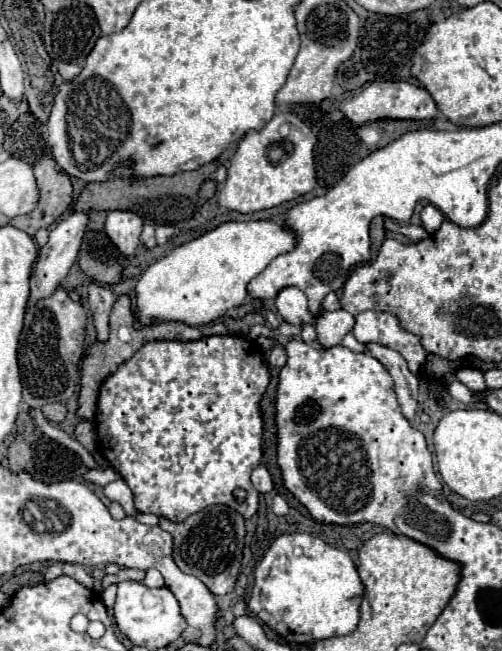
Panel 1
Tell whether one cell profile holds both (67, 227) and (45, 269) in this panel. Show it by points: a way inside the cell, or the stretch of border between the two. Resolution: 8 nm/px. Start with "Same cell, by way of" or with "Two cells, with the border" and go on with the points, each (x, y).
Same cell, by way of (61, 231)

